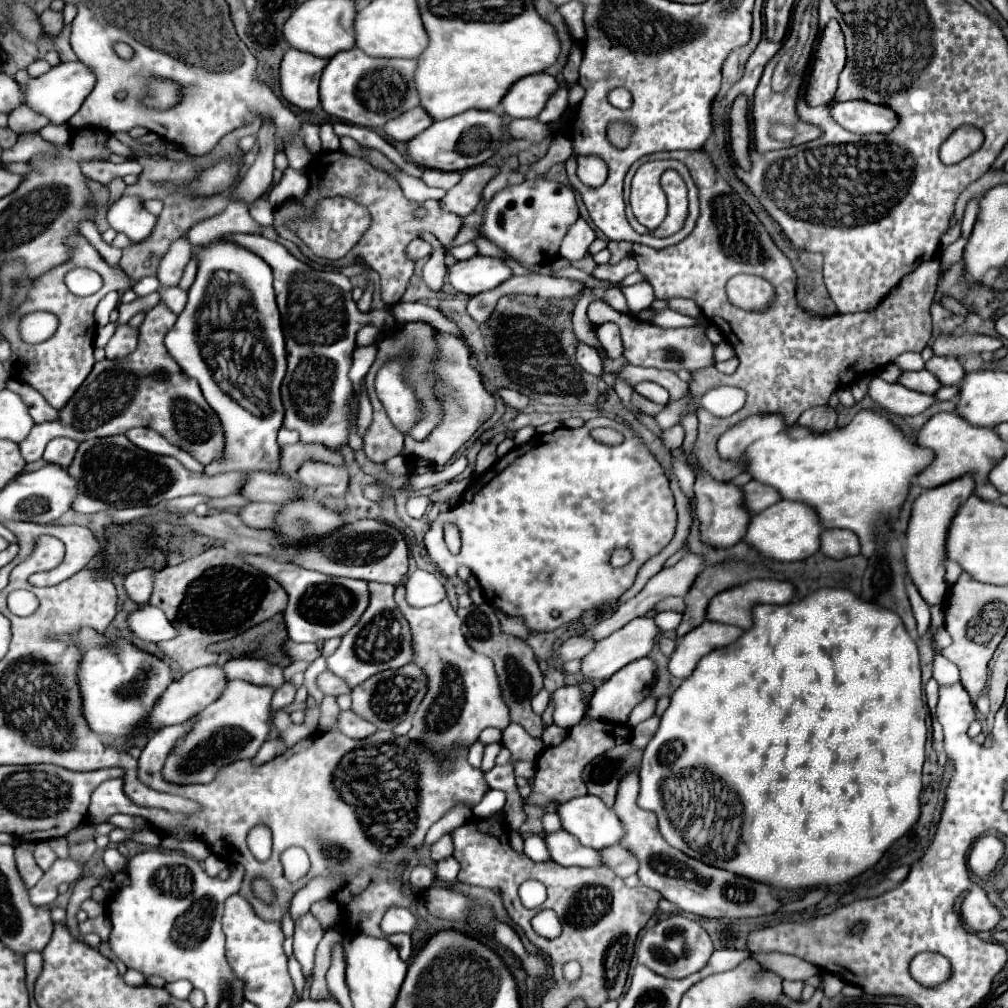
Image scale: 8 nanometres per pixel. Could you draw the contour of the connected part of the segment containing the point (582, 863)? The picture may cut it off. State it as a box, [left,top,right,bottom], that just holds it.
[546,831,602,867]

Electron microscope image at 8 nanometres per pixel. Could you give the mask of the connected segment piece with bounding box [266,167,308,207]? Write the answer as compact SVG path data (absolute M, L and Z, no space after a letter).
M286 169L280 177L280 181L276 181L270 189L268 189L268 201L278 207L288 199L300 199L304 197L308 189L308 179L302 171L294 171L294 169Z

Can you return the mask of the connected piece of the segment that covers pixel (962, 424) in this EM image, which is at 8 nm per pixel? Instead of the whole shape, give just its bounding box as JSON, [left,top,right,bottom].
[918,413,1006,501]

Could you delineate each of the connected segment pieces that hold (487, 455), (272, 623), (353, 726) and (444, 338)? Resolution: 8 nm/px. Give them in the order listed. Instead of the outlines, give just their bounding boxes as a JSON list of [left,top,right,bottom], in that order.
[[474,445,498,475],[210,613,290,667],[336,711,376,739],[402,333,496,467]]

